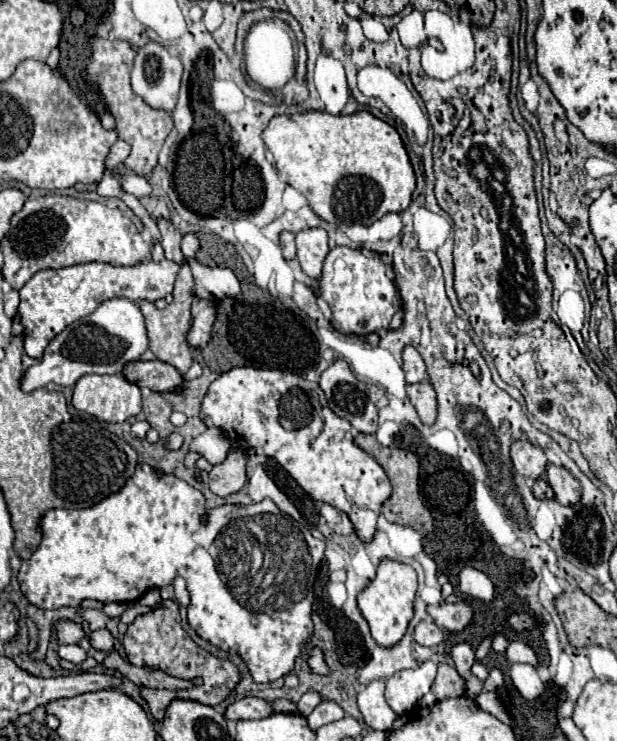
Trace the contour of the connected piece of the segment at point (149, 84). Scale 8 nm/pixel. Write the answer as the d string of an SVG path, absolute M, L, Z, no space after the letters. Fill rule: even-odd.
M148 41L144 47L136 51L134 67L132 67L132 89L154 109L174 111L180 91L180 77L182 77L182 63L178 57L170 55L166 47L156 41Z

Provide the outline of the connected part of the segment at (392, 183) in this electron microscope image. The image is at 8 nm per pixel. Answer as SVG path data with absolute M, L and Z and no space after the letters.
M306 111L306 113L296 113L296 115L278 115L270 121L270 125L264 129L262 133L262 139L268 147L268 151L274 155L274 167L278 169L280 177L292 185L294 189L298 189L306 199L308 199L308 205L312 207L312 211L322 217L324 221L328 223L334 223L334 225L352 225L352 223L360 223L360 225L372 225L374 221L378 221L382 215L386 213L402 213L408 205L410 205L410 197L412 197L412 191L416 187L416 177L414 177L414 169L410 165L410 159L408 159L408 153L404 149L404 143L398 135L398 131L394 127L390 127L388 123L376 119L374 115L370 115L368 111L358 111L354 115L330 115L326 111Z

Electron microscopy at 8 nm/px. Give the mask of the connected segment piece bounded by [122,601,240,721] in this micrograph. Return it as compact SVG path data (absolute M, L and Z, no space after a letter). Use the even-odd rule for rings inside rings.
M162 601L160 607L156 607L154 611L140 615L134 619L134 623L128 625L128 631L122 639L128 661L132 665L150 665L150 667L158 667L164 673L178 677L178 679L194 679L194 677L202 677L202 685L192 687L192 689L184 689L184 691L160 691L160 689L148 689L142 687L140 693L146 699L150 713L154 715L156 721L164 719L166 707L170 705L170 701L174 699L190 699L190 701L198 701L204 705L218 705L222 703L228 693L238 685L240 681L240 671L232 661L224 661L218 659L214 655L210 655L208 651L204 651L202 647L198 647L182 629L180 625L180 613L178 613L178 605L174 601Z

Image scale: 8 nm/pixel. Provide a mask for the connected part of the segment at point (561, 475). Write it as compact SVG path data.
M548 465L546 481L554 489L554 497L556 497L558 503L562 503L562 505L576 505L576 501L580 501L580 497L582 497L580 483L564 467Z

